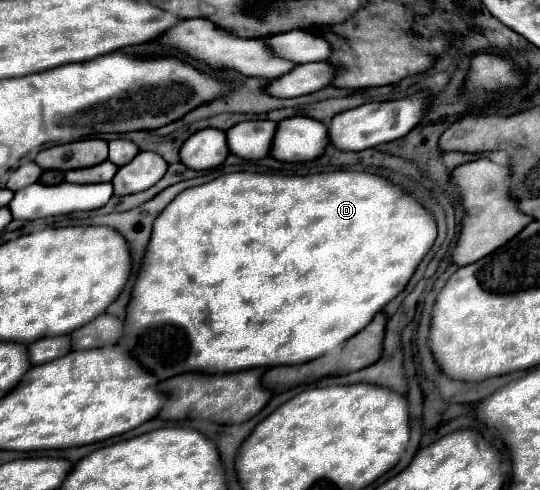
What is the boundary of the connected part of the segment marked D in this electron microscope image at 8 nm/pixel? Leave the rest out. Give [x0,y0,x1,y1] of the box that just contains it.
[118,171,436,381]

